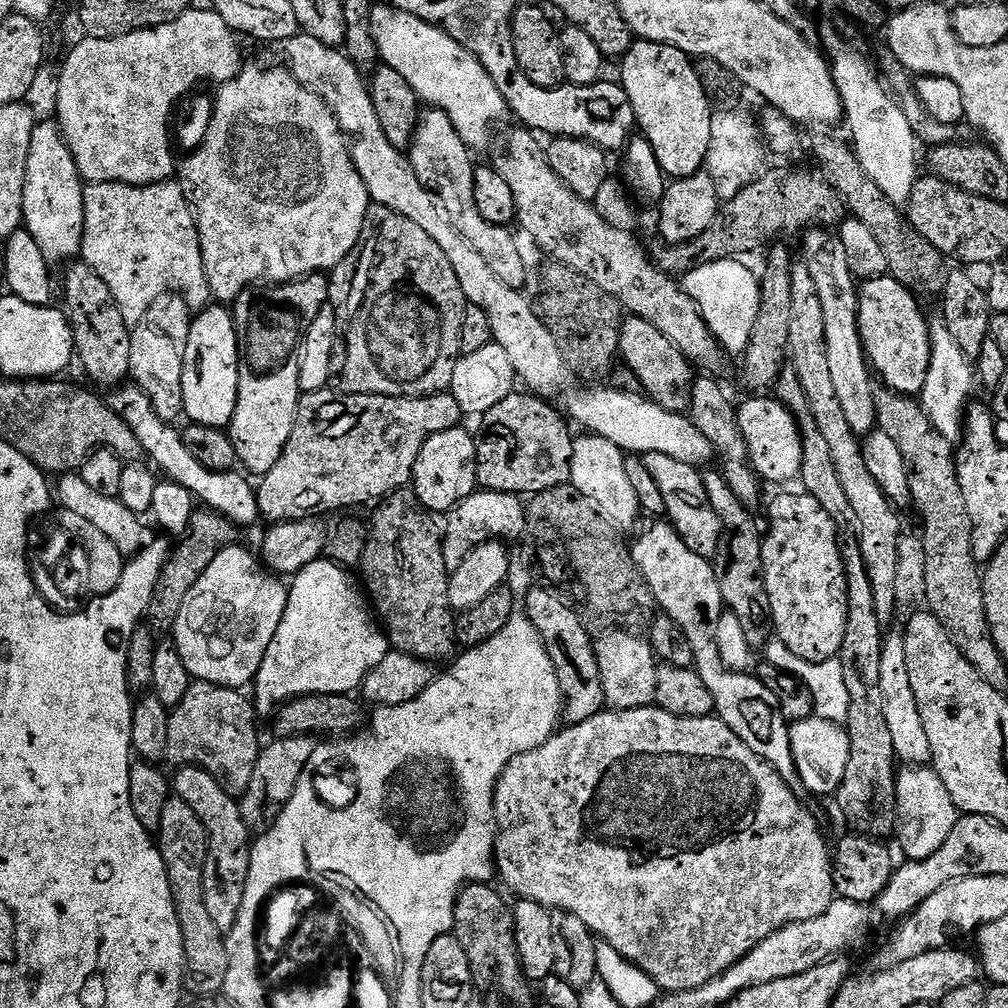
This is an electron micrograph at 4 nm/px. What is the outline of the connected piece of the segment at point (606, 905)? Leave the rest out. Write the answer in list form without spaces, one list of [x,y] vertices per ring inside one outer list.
[[[655,706],[599,712],[597,716],[590,718],[586,722],[578,722],[577,724],[561,727],[541,748],[535,748],[532,752],[527,752],[518,758],[514,758],[514,762],[510,762],[510,766],[506,766],[502,778],[496,783],[495,793],[496,819],[494,821],[494,831],[496,834],[496,855],[494,859],[498,876],[501,876],[517,892],[515,895],[519,899],[533,900],[549,910],[569,912],[574,914],[574,918],[582,918],[582,922],[586,922],[586,926],[591,930],[593,936],[599,938],[603,943],[614,946],[614,950],[618,950],[618,954],[622,954],[622,958],[626,958],[630,963],[639,966],[643,972],[650,974],[650,978],[654,978],[656,985],[668,994],[689,992],[695,988],[706,986],[706,982],[710,982],[715,976],[720,976],[726,970],[730,970],[730,966],[734,966],[747,952],[754,950],[754,946],[758,946],[758,942],[762,942],[767,936],[777,932],[779,928],[784,928],[786,925],[794,922],[818,918],[818,914],[822,914],[828,909],[836,896],[836,887],[832,881],[832,852],[830,851],[830,844],[824,841],[824,832],[820,829],[819,822],[808,813],[807,806],[796,797],[797,793],[794,789],[762,757],[754,754],[754,750],[750,750],[750,746],[746,746],[746,742],[742,742],[742,738],[738,738],[738,734],[734,734],[734,730],[730,730],[730,726],[726,726],[715,715],[703,716],[702,718],[682,718],[681,716],[664,712],[661,708]]]

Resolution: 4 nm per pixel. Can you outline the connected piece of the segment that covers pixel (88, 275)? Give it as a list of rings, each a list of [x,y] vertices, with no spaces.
[[[83,260],[73,261],[64,276],[64,305],[75,334],[76,358],[87,374],[109,388],[121,385],[130,374],[131,327],[122,317],[117,300],[97,272]]]

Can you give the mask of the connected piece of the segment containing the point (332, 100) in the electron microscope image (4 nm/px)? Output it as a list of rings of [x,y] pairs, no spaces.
[[[303,34],[285,40],[282,51],[284,51],[285,58],[288,59],[286,64],[294,74],[294,78],[298,78],[298,82],[305,84],[308,91],[317,92],[332,107],[332,113],[336,116],[340,129],[344,131],[345,137],[350,141],[352,164],[358,170],[358,174],[362,174],[362,182],[366,182],[369,201],[372,204],[389,207],[390,210],[410,218],[410,222],[422,226],[422,230],[426,230],[426,234],[430,234],[430,238],[434,238],[434,242],[438,242],[438,246],[442,246],[442,254],[446,254],[446,258],[450,258],[450,266],[454,266],[454,274],[458,274],[458,282],[462,282],[462,294],[468,299],[471,307],[481,308],[490,319],[493,341],[506,350],[506,354],[510,357],[510,364],[514,367],[521,383],[525,383],[531,393],[542,398],[553,398],[552,396],[560,393],[570,380],[573,380],[574,376],[562,358],[561,351],[558,350],[557,340],[550,334],[549,328],[544,325],[544,321],[538,315],[533,303],[531,306],[519,289],[506,286],[494,274],[494,270],[490,270],[486,266],[486,258],[482,258],[482,254],[478,254],[478,250],[474,250],[474,246],[470,246],[470,242],[466,242],[466,238],[462,238],[462,234],[458,234],[454,222],[450,222],[450,214],[446,214],[440,201],[422,186],[422,182],[414,174],[411,159],[405,153],[403,156],[399,152],[401,149],[392,144],[390,138],[386,138],[386,130],[382,130],[382,122],[378,122],[378,114],[372,101],[370,84],[365,73],[359,72],[354,66],[354,62],[340,48],[331,48],[318,42],[318,38],[310,38]]]

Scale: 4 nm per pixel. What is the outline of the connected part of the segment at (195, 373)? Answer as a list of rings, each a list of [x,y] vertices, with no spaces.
[[[209,306],[193,315],[186,358],[182,366],[184,416],[193,424],[227,429],[238,402],[240,340],[236,337],[236,318],[227,307]]]

